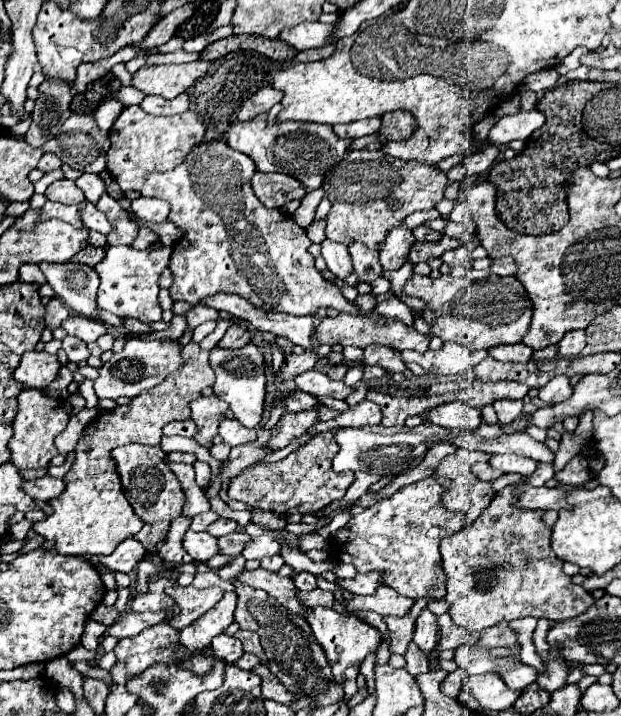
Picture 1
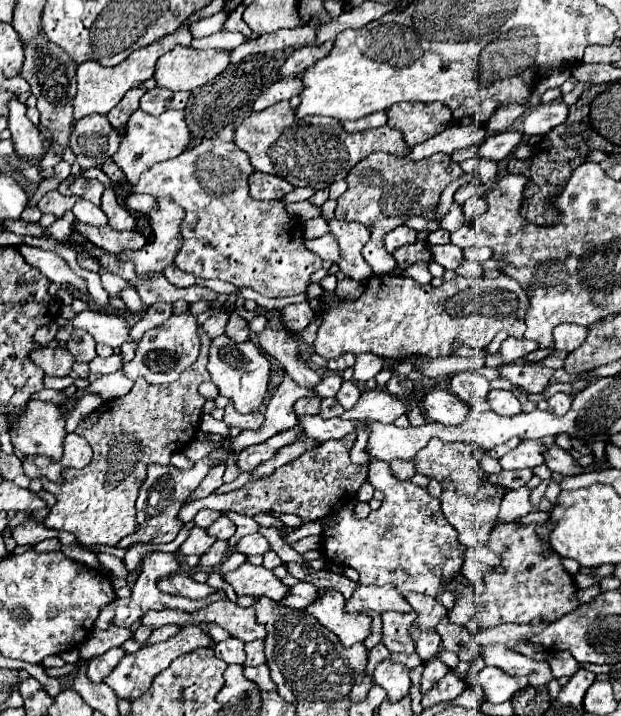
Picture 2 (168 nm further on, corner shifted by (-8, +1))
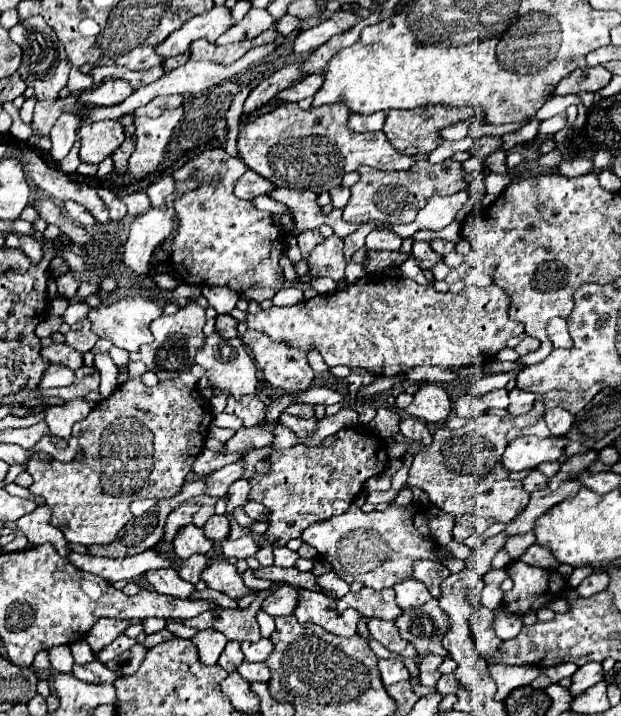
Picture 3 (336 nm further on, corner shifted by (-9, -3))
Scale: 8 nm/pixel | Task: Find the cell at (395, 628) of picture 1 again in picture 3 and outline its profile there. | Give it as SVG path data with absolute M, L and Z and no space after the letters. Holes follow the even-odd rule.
M369 619L367 621L367 627L369 627L371 637L377 639L383 647L387 647L389 651L393 651L395 655L401 655L401 657L417 657L415 647L399 637L399 629L395 627L393 621Z

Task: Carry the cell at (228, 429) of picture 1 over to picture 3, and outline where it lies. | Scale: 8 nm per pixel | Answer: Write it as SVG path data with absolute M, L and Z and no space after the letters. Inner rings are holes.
M229 395L225 413L237 415L239 419L243 419L245 427L253 427L259 421L263 421L265 405L263 405L263 401L257 395L247 395L247 397L241 397L241 399L235 399L235 397Z

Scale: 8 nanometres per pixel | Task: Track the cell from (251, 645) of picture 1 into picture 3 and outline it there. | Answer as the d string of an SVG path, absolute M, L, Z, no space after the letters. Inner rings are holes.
M275 583L270 589L261 593L249 607L245 609L211 609L201 613L199 617L183 621L189 627L195 629L217 629L231 641L259 641L259 625L257 625L257 611L259 603L262 603L280 583Z

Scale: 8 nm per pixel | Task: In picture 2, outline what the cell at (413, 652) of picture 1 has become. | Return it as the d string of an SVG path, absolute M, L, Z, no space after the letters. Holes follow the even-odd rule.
M414 625L410 627L410 635L416 643L416 653L422 657L422 661L430 661L438 657L440 651L440 635L436 631L420 631Z

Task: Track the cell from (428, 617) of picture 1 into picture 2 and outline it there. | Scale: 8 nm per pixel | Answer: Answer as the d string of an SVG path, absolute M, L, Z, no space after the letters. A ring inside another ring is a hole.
M406 593L404 597L412 605L412 609L418 613L418 617L414 621L414 625L418 629L434 629L448 613L444 609L444 605L440 605L434 597L418 595L418 593Z

